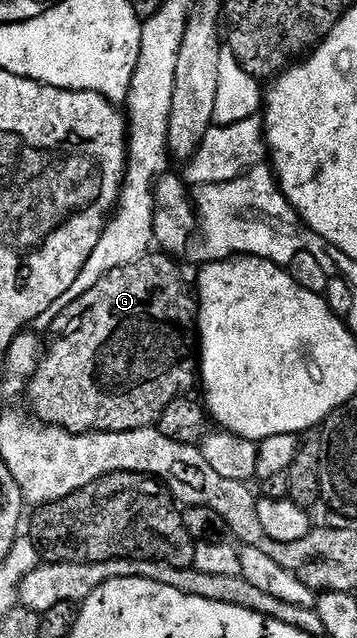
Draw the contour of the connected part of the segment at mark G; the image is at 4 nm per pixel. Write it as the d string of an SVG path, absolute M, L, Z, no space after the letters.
M148 254L146 256L142 256L137 262L129 262L125 266L121 266L117 270L113 270L106 276L105 278L101 278L101 282L97 282L97 286L93 286L89 290L85 290L85 294L81 294L81 298L77 298L76 300L70 301L66 306L67 309L64 310L63 313L60 314L59 317L55 320L55 325L52 326L51 332L55 337L52 338L51 344L46 345L45 351L43 353L42 360L39 361L39 365L37 366L37 370L31 376L31 379L27 381L27 387L25 389L25 400L29 405L29 411L31 415L38 418L40 422L42 422L45 426L50 426L52 428L63 428L66 432L128 432L129 430L137 430L138 428L149 428L152 427L158 421L159 415L165 410L165 406L169 406L169 402L173 402L178 396L188 395L192 391L191 387L196 387L197 384L197 360L189 360L189 356L187 356L187 352L185 352L185 348L183 348L183 344L171 344L171 342L153 342L153 338L155 340L159 340L159 332L161 334L167 334L169 336L169 332L165 332L165 324L169 322L171 324L171 320L173 320L173 324L175 324L175 320L179 320L179 308L183 308L183 306L193 306L193 310L199 310L199 305L197 303L196 293L193 291L192 285L191 288L187 285L187 280L183 277L183 272L178 268L177 265L174 264L176 262L170 255L167 254L158 254L159 256L154 256L154 254Z

